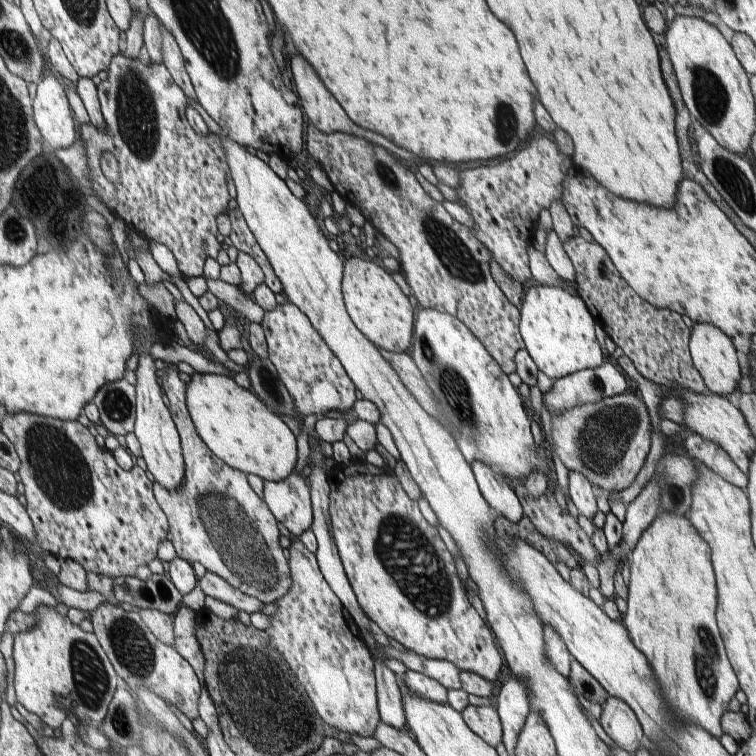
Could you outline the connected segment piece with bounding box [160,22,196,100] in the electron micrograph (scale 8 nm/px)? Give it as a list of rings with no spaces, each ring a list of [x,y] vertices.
[[[160,22],[160,30],[162,30],[162,63],[168,68],[170,76],[181,90],[192,100],[196,100],[196,92],[186,72],[184,58],[178,44],[174,41],[174,36],[162,26],[162,22]]]

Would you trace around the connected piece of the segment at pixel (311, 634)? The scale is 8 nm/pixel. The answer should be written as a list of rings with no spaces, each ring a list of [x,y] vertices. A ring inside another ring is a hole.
[[[300,540],[292,542],[289,550],[292,586],[277,599],[277,611],[269,616],[270,625],[265,631],[270,637],[270,646],[280,652],[296,674],[320,718],[348,735],[372,737],[380,725],[377,684],[374,684],[374,662],[360,628],[326,583],[317,556]]]

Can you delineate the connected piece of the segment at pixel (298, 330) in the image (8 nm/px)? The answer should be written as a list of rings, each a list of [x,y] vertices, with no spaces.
[[[289,301],[277,304],[274,310],[264,312],[261,326],[267,341],[269,360],[290,392],[296,412],[300,412],[303,418],[310,414],[322,417],[332,410],[346,412],[356,405],[356,384],[300,307]]]

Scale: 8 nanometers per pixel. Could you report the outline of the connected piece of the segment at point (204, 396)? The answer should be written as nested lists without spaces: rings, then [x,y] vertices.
[[[192,374],[186,389],[190,419],[198,435],[217,458],[244,474],[260,476],[265,482],[280,482],[296,466],[296,438],[252,392],[236,386],[222,374]]]

